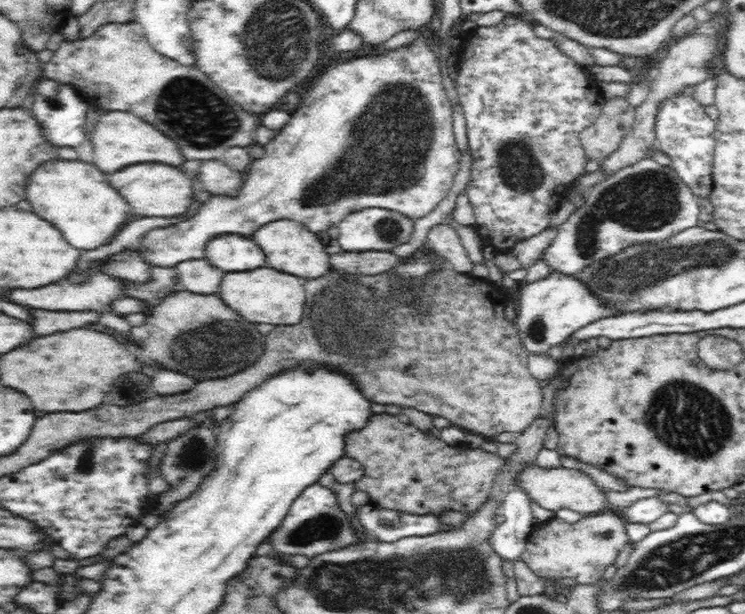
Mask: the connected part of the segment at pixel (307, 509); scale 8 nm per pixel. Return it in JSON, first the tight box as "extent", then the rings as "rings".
{"extent":[262,482,360,557],"rings":[[[314,482],[293,500],[284,518],[262,540],[277,555],[303,554],[308,557],[360,542],[344,512],[338,507],[335,494],[330,488]]]}

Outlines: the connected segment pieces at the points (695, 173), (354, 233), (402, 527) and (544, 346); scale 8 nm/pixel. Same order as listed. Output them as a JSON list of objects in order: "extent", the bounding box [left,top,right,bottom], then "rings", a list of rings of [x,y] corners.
[{"extent":[653,91,717,196],"rings":[[[676,91],[664,97],[658,104],[653,124],[653,138],[655,147],[670,158],[672,169],[679,175],[680,180],[687,184],[696,195],[706,196],[711,191],[711,170],[713,167],[713,154],[716,147],[717,120],[713,120],[706,112],[706,105],[694,98],[694,94],[688,96],[684,91]]]},{"extent":[338,208,416,253],"rings":[[[366,208],[360,212],[346,216],[344,224],[338,224],[340,240],[345,251],[359,253],[368,251],[386,252],[398,250],[400,246],[410,244],[416,238],[416,224],[410,218],[402,216],[399,212],[392,212],[384,208]]]},{"extent":[356,504,450,542],"rings":[[[371,504],[358,508],[356,514],[366,529],[369,540],[392,542],[400,538],[432,536],[450,531],[440,517],[408,516]]]},{"extent":[513,274,611,357],"rings":[[[550,274],[542,280],[522,284],[518,306],[513,326],[516,340],[526,357],[548,357],[552,348],[562,344],[576,330],[611,315],[609,308],[601,306],[595,295],[589,294],[573,276],[563,274]]]}]

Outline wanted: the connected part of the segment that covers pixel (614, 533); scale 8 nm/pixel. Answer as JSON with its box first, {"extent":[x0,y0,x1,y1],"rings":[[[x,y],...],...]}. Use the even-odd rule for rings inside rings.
{"extent":[521,511,629,584],"rings":[[[612,511],[584,515],[573,524],[559,518],[539,523],[530,536],[521,560],[540,579],[572,578],[579,584],[598,583],[599,576],[614,563],[616,556],[629,542],[625,524]]]}

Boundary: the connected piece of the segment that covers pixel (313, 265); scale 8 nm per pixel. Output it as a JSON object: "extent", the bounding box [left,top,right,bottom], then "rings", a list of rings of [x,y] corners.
{"extent":[252,220,330,278],"rings":[[[278,220],[272,224],[264,224],[258,232],[252,234],[252,240],[264,252],[266,266],[274,270],[288,272],[294,276],[304,276],[304,278],[318,278],[326,274],[330,268],[330,254],[326,252],[318,236],[292,220]]]}

